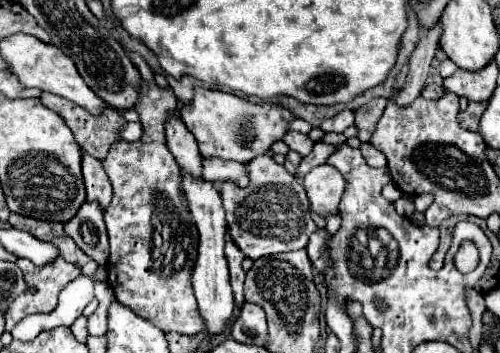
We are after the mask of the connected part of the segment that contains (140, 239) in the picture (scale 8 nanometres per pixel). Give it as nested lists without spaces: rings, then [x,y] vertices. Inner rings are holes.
[[[141,83],[141,97],[135,105],[135,111],[141,115],[141,125],[145,131],[143,137],[139,141],[115,141],[109,149],[109,155],[103,159],[105,171],[113,183],[113,199],[105,211],[105,225],[111,243],[107,279],[115,291],[115,297],[123,305],[159,327],[163,333],[175,331],[183,335],[195,335],[205,329],[205,321],[197,311],[197,299],[191,285],[199,249],[199,233],[181,187],[181,169],[165,145],[165,121],[177,113],[177,99],[171,89],[159,89],[155,83]]]

